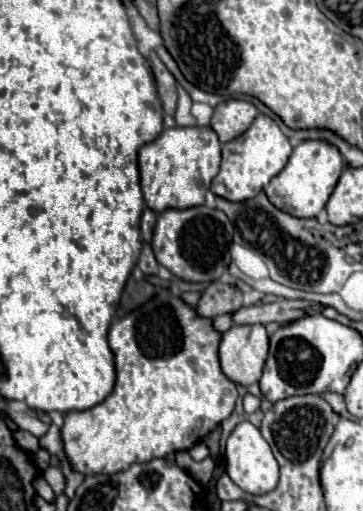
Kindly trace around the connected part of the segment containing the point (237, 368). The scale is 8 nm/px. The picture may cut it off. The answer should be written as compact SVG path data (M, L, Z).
M234 325L218 347L222 373L236 385L252 385L262 377L268 355L268 335L264 325Z

